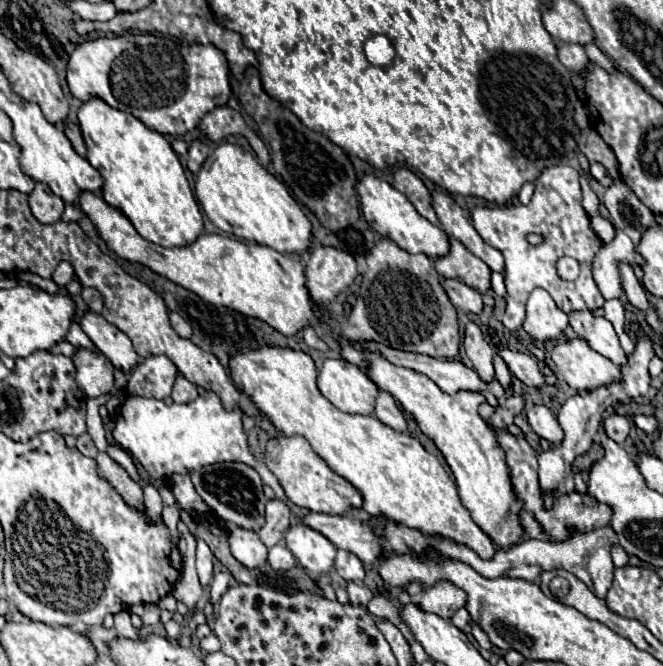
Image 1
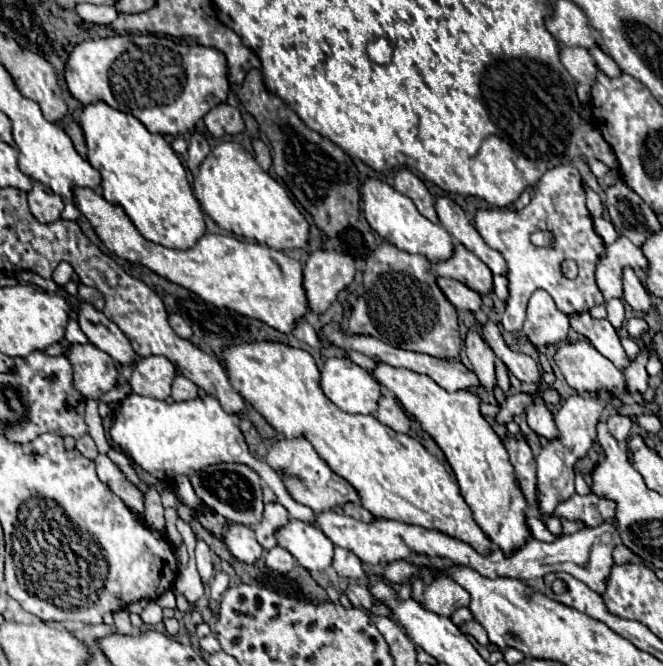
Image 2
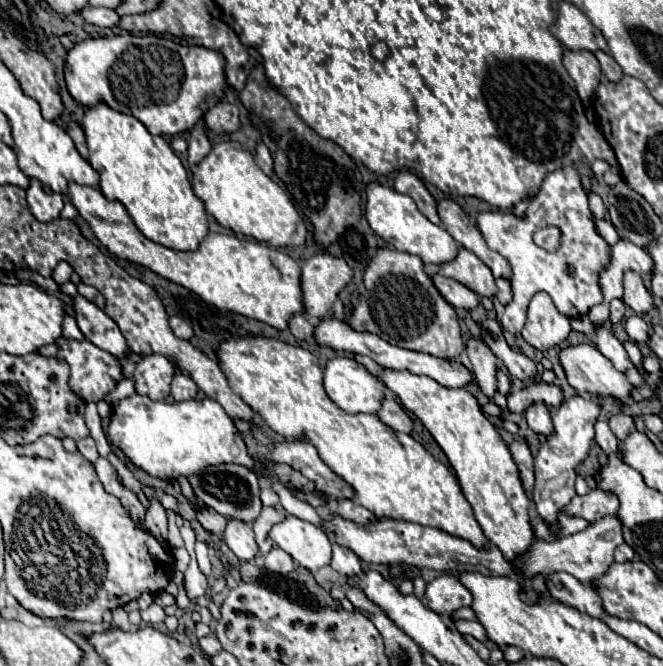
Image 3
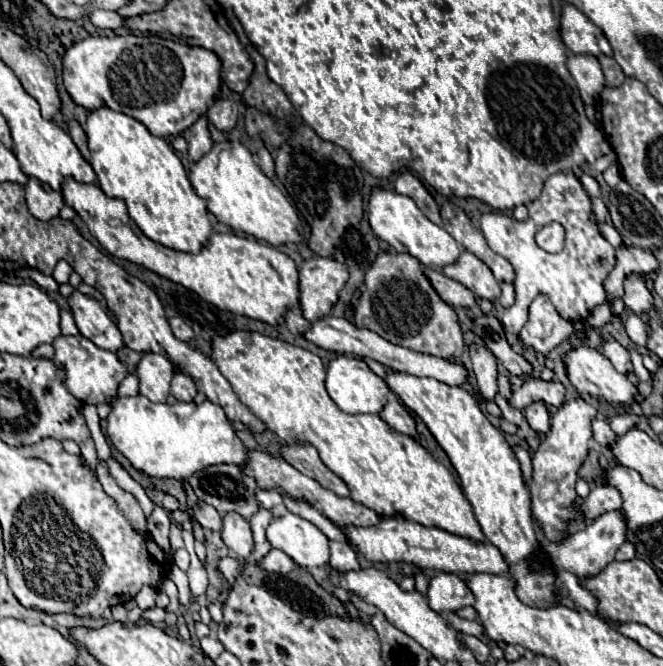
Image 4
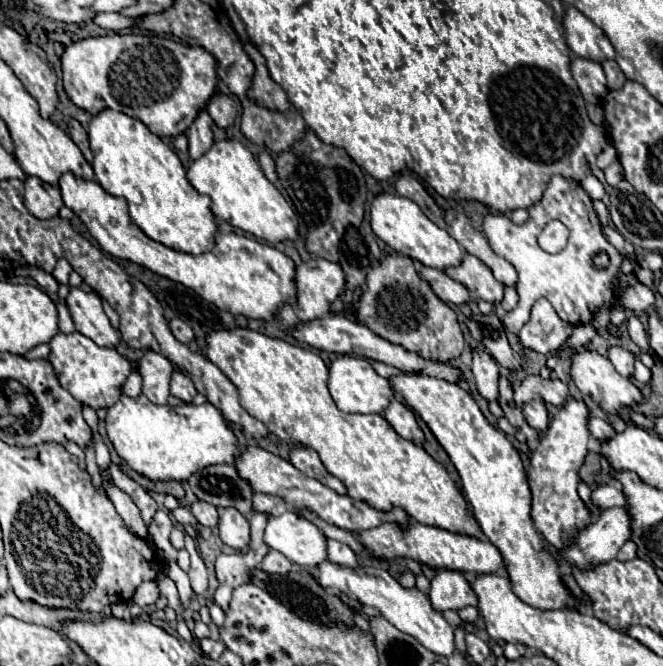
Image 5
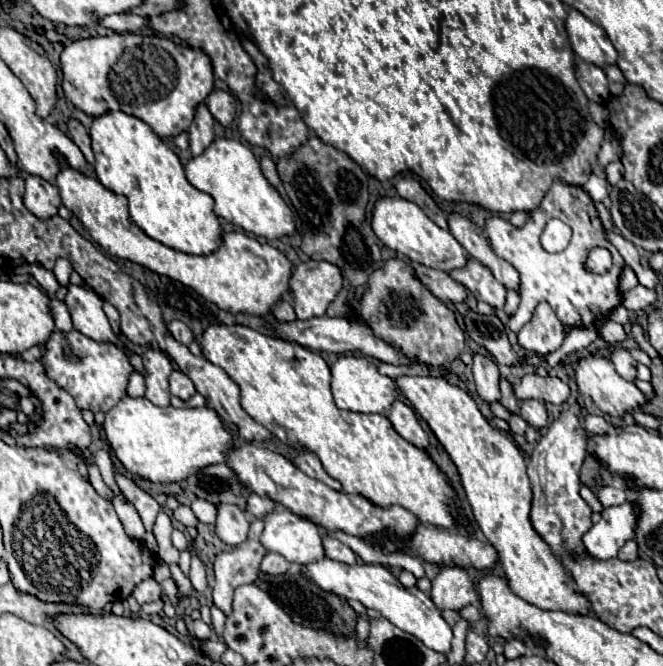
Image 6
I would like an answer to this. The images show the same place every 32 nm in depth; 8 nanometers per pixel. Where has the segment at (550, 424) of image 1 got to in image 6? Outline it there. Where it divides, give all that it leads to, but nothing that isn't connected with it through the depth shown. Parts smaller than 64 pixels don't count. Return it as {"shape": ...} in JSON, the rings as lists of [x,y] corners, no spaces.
{"shape":[[[524,400],[520,404],[520,412],[522,412],[522,418],[536,430],[542,430],[546,428],[548,424],[548,416],[546,416],[546,406],[544,402],[540,400]]]}

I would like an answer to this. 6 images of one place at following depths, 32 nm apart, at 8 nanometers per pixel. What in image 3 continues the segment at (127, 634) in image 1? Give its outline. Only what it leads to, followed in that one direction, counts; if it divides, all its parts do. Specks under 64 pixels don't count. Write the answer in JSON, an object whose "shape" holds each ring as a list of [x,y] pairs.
{"shape":[[[116,608],[112,614],[114,614],[114,624],[116,624],[120,630],[124,630],[124,632],[130,632],[130,630],[132,630],[132,624],[130,624],[130,620],[128,620],[128,612],[126,612],[124,608]]]}

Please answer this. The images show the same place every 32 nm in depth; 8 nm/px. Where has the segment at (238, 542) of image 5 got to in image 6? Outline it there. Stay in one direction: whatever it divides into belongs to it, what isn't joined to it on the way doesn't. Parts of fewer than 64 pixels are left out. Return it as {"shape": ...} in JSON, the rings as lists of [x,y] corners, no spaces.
{"shape":[[[218,506],[218,518],[216,518],[216,534],[222,542],[228,546],[240,546],[248,538],[250,522],[246,520],[246,514],[236,506]]]}

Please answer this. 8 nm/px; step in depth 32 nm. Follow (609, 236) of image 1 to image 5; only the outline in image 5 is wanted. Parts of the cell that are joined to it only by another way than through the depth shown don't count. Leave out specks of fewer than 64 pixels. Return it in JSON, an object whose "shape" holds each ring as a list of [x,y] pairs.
{"shape":[[[602,226],[602,231],[606,239],[621,253],[626,254],[628,258],[635,260],[636,250],[632,244],[626,242],[624,238],[615,230],[615,228],[610,226]]]}

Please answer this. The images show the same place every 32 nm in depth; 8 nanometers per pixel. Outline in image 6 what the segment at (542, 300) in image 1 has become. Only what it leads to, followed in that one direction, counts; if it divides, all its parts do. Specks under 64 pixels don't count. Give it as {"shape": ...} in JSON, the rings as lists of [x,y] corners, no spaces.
{"shape":[[[540,302],[534,310],[534,316],[518,332],[518,342],[522,348],[536,354],[550,354],[558,350],[568,334],[568,328],[560,324],[558,316],[552,312],[548,302]]]}

